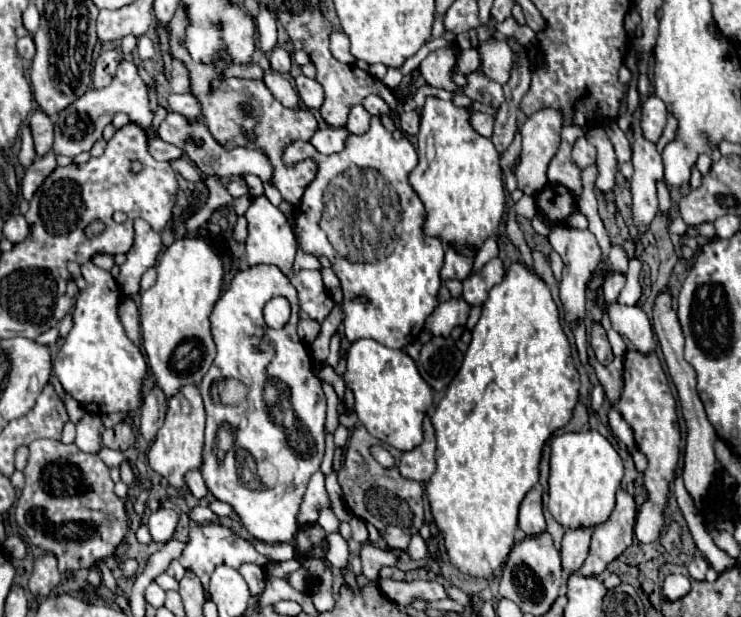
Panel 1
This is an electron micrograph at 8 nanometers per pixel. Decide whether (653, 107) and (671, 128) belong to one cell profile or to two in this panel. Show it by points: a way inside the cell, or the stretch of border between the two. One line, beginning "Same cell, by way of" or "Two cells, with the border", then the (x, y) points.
Two cells, with the border (655, 143), (661, 137), (661, 134), (663, 133), (665, 126), (667, 125), (668, 115)

